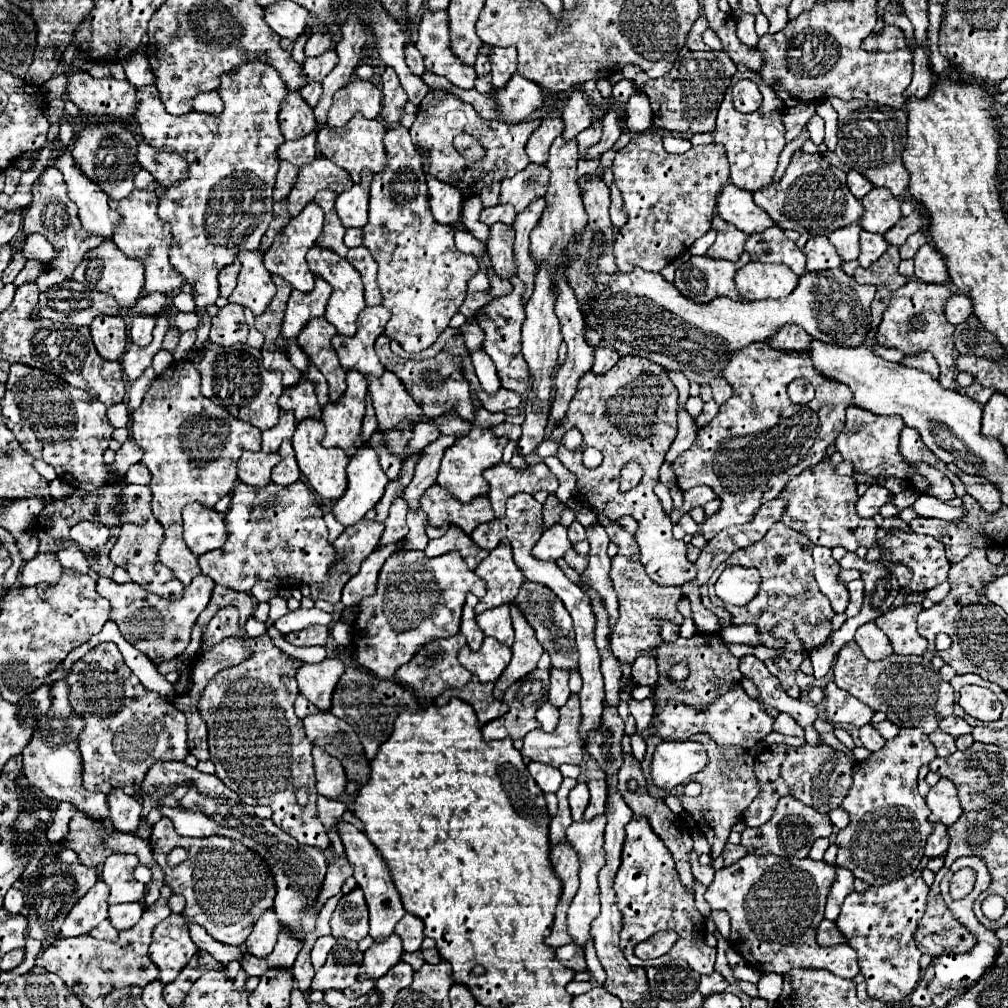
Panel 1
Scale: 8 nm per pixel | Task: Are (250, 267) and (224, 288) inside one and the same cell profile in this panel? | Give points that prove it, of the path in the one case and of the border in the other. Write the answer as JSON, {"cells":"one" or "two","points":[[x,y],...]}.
{"cells":"two","points":[[227,298],[231,295],[231,292],[233,292],[234,287],[236,286],[236,281],[241,269],[240,262],[238,261],[238,259],[236,259]]}

